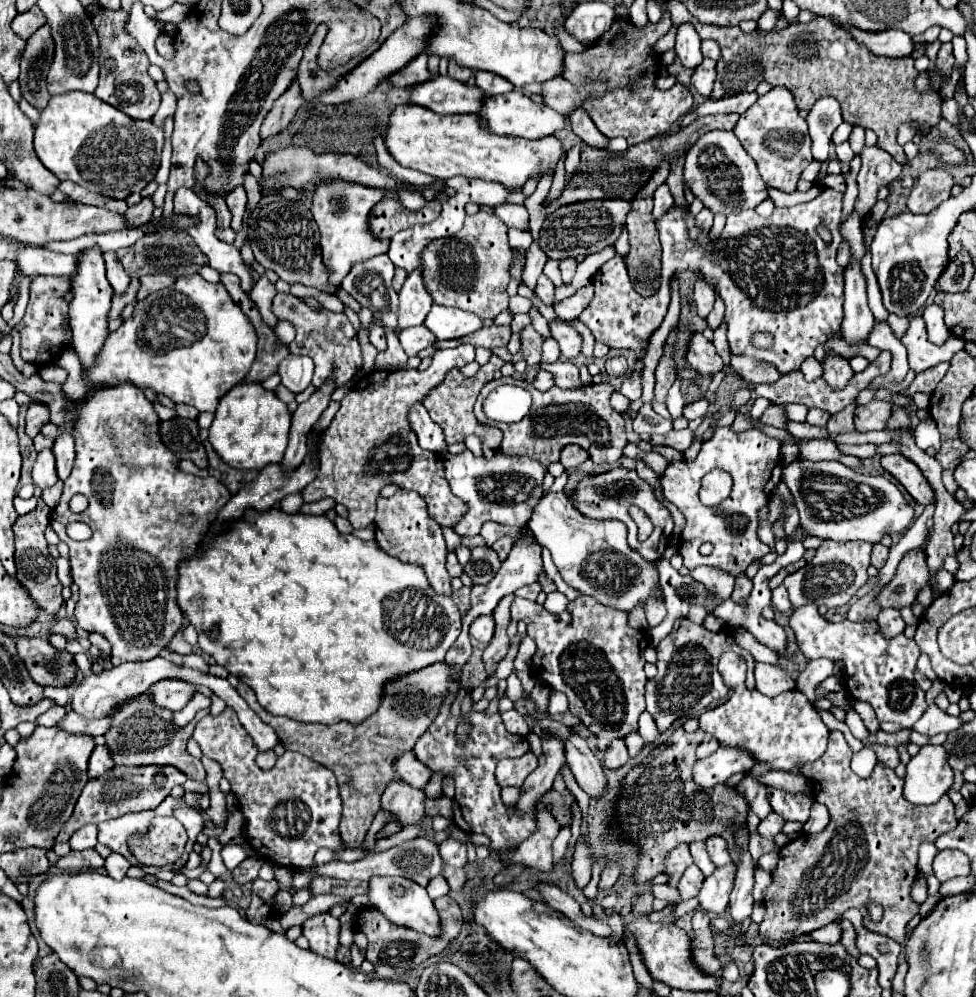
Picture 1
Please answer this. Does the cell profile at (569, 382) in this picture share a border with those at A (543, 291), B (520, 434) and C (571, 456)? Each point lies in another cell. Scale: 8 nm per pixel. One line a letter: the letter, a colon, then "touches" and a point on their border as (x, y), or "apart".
A: apart
B: touches (567, 388)
C: apart

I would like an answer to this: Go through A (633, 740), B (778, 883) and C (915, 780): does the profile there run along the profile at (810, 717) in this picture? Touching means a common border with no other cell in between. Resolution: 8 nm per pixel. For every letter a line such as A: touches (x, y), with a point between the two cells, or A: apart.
A: apart
B: touches (817, 758)
C: apart

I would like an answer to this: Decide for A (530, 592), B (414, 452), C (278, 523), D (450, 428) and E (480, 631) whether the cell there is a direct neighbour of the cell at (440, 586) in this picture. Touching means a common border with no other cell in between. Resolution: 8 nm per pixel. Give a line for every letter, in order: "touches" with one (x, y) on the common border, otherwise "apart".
A: apart
B: touches (425, 504)
C: touches (411, 563)
D: apart
E: apart

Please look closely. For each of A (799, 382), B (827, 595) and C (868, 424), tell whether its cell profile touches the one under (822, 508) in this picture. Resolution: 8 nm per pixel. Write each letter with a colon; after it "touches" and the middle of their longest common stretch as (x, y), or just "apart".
A: apart
B: touches (849, 541)
C: apart

